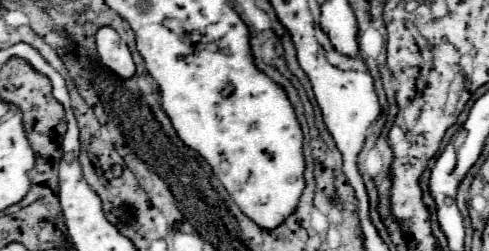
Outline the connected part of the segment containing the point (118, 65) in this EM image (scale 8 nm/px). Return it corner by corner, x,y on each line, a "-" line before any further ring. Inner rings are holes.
102,26
96,32
96,50
100,62
112,72
116,72
120,78
128,80
136,74
136,64
130,56
130,50
116,30

